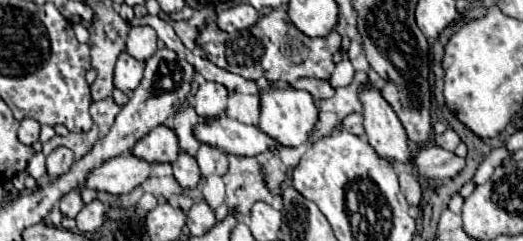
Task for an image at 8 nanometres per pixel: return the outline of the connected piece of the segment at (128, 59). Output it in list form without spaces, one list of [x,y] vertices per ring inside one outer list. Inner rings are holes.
[[[126,51],[120,53],[116,67],[114,67],[114,87],[124,93],[134,91],[138,87],[138,83],[142,81],[142,71],[144,71],[142,61],[136,61]]]

